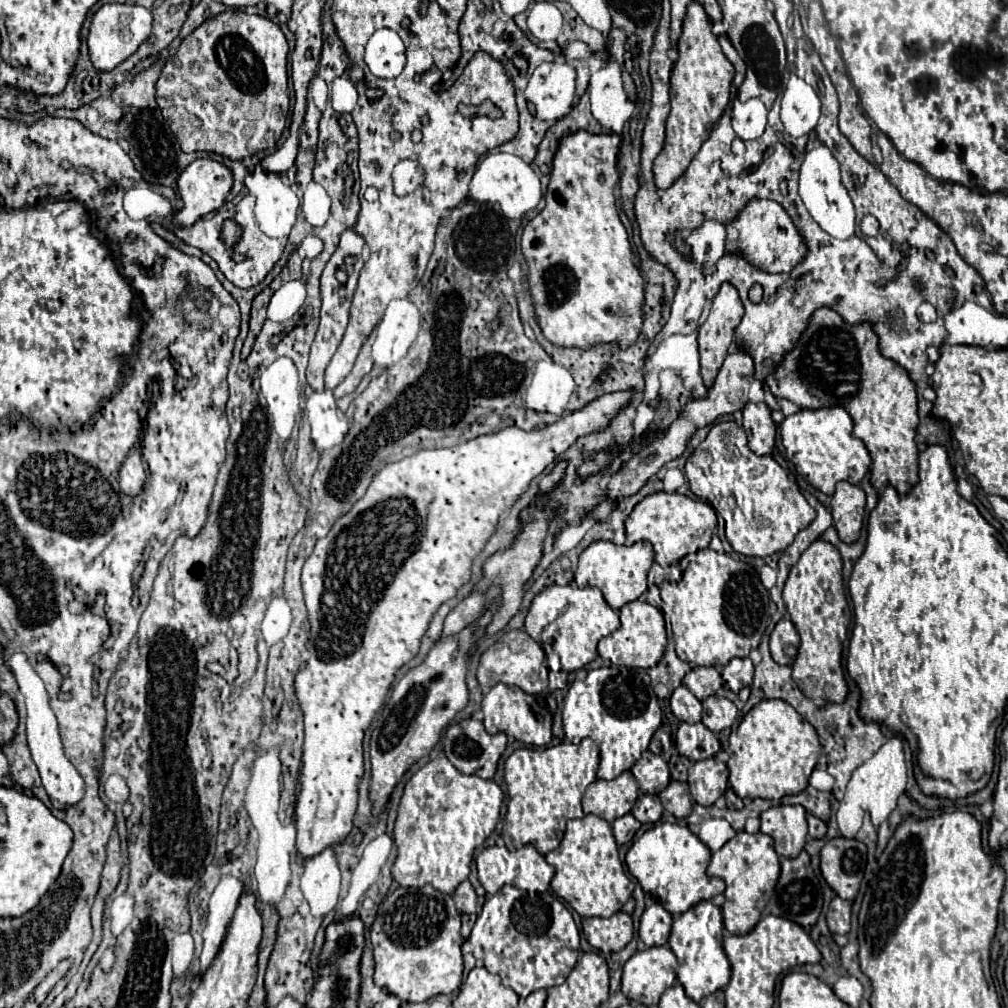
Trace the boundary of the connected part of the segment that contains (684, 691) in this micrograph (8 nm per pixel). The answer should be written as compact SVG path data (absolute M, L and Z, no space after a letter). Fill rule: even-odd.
M681 685L671 695L671 711L679 721L699 723L703 707L701 707L701 701L685 685Z

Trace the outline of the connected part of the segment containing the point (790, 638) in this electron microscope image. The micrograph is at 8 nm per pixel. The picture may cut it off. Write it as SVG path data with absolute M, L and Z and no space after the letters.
M781 619L771 633L771 655L781 665L791 665L799 647L799 633L789 619Z

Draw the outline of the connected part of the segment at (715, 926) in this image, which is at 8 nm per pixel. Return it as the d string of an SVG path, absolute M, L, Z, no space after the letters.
M701 901L691 907L687 913L681 913L671 927L669 947L675 953L679 967L677 979L683 985L689 999L699 1003L703 997L723 989L731 977L731 965L723 951L723 917L721 909L715 907L711 901Z

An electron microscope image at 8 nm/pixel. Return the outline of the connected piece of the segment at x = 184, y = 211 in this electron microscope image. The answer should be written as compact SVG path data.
M211 159L193 161L177 179L177 189L179 189L179 197L183 201L183 207L173 215L173 225L191 227L197 219L205 217L207 213L217 211L225 203L225 197L231 189L231 183L233 183L231 171L225 165L211 161Z

